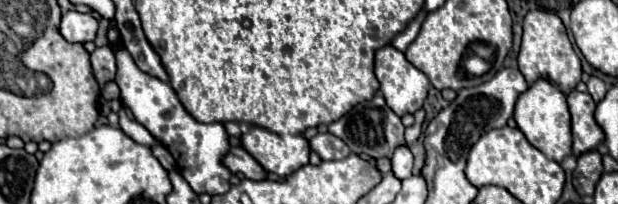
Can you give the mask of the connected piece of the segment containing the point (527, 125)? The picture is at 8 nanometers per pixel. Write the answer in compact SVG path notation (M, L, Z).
M539 79L533 85L529 85L529 89L517 99L513 117L527 141L535 149L545 153L549 159L561 163L567 155L571 155L571 115L567 109L565 95L553 83Z

